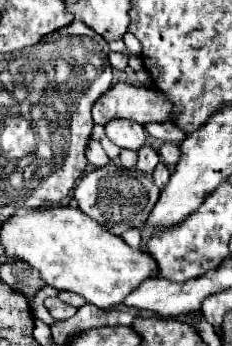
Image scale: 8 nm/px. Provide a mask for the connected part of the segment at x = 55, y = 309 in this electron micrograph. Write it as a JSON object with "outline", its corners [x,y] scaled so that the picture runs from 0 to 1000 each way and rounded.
{"outline":[[[211,858],[211,864],[194,864],[194,887],[211,893],[211,905],[220,905],[220,916],[228,922],[246,922],[246,928],[272,928],[272,922],[297,922],[297,916],[315,916],[323,910],[323,887],[306,887],[306,882],[289,882],[289,876],[272,876],[263,864],[246,864],[246,858]]]}

